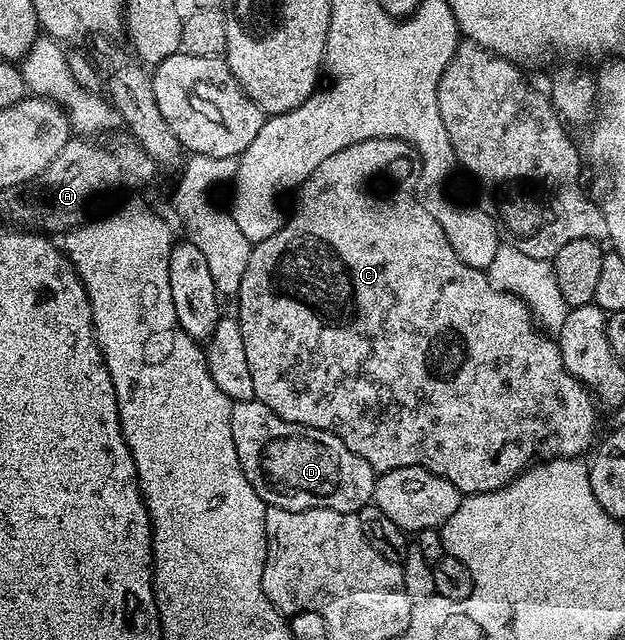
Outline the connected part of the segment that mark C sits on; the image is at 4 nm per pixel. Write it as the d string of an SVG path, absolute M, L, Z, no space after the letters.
M363 139L363 143L351 143L351 147L343 147L343 151L335 151L335 155L323 159L323 163L319 163L319 167L315 167L315 171L311 171L309 178L301 182L299 186L301 202L298 203L297 210L290 217L288 214L281 229L275 231L275 235L271 235L271 239L258 241L250 248L247 271L243 271L243 279L239 283L239 291L235 295L235 301L237 301L235 320L243 331L243 351L247 351L247 368L251 371L251 387L253 388L254 398L263 402L272 413L279 415L279 419L283 419L287 423L295 423L296 425L302 425L304 429L318 429L335 435L351 452L359 455L359 459L367 459L367 463L371 463L371 467L378 474L395 471L399 467L423 467L437 477L447 479L447 483L451 483L463 495L490 493L496 489L501 489L503 486L512 483L517 476L524 473L538 459L580 458L585 455L581 453L587 452L586 454L588 454L594 448L599 437L599 432L597 433L597 409L599 410L599 405L593 394L585 388L583 382L575 379L575 375L571 375L567 371L567 367L563 367L563 355L559 351L556 340L538 328L529 313L529 308L518 297L513 297L510 293L504 293L496 289L489 281L488 272L475 267L467 267L467 263L463 263L463 259L459 259L459 255L455 255L455 251L451 251L451 243L447 243L443 227L439 227L439 223L435 223L431 211L427 211L418 198L416 201L409 193L376 193L373 190L373 180L380 173L385 173L388 169L403 164L408 157L411 157L410 147L399 139Z

